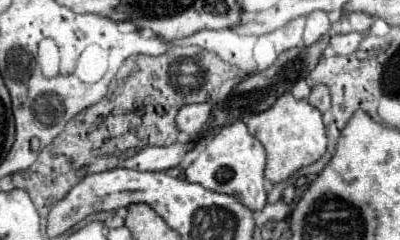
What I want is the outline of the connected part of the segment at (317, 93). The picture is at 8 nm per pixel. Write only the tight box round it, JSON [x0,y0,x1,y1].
[308,84,330,112]

